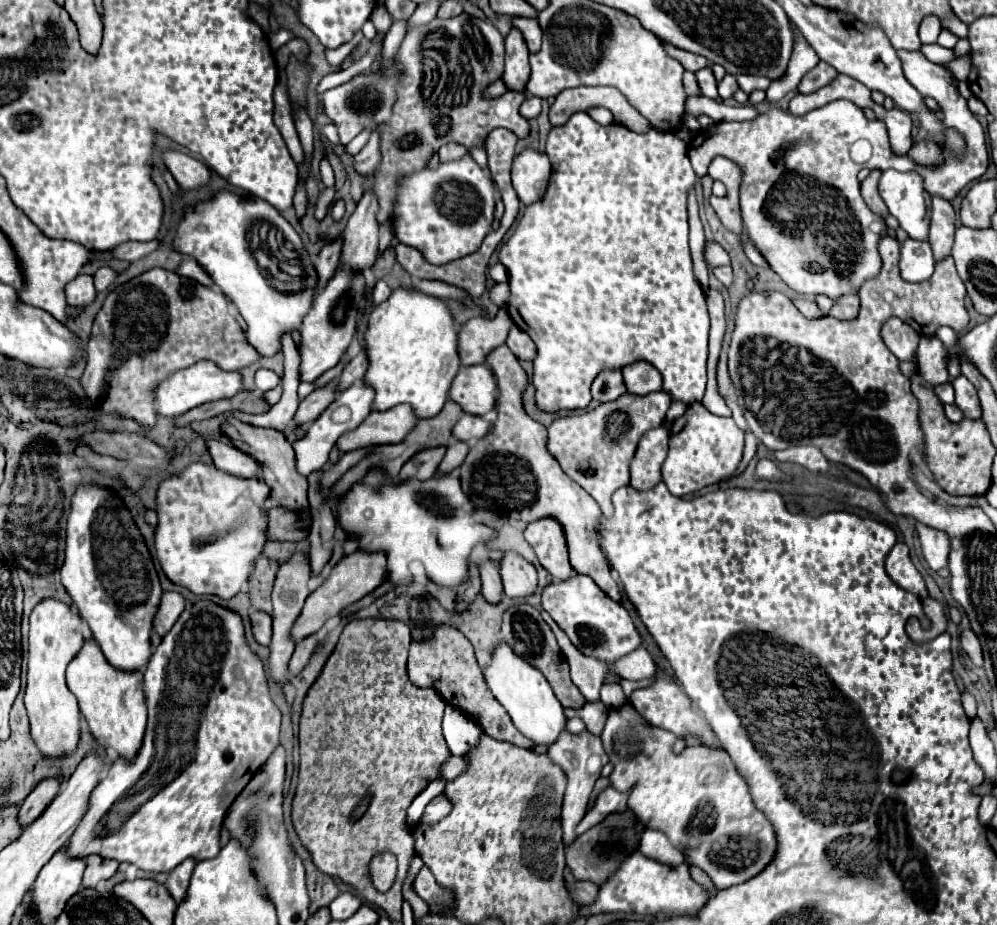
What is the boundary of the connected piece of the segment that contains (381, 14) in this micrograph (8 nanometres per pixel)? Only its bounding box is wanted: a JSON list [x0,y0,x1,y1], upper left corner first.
[371,8,391,38]

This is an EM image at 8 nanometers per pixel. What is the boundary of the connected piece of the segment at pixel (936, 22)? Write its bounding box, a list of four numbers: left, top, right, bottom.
[919,16,941,44]

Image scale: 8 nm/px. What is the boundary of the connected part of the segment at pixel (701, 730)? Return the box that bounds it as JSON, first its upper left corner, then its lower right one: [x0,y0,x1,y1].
[631,672,721,748]

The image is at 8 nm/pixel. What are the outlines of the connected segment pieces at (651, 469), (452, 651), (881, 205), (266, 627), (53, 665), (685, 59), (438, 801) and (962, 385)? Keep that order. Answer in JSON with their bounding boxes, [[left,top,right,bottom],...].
[[631,426,669,490],[409,626,535,749],[860,170,889,218],[251,610,271,646],[25,598,83,756],[661,42,709,72],[421,796,451,824],[951,374,981,418]]

